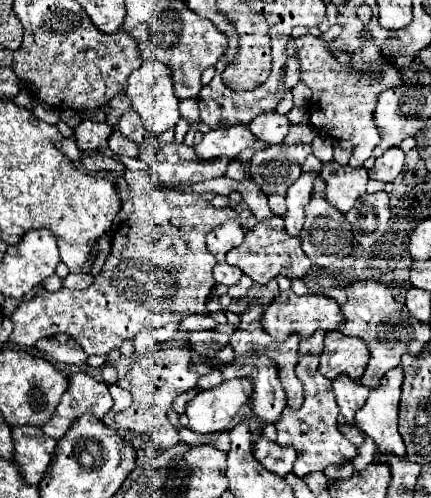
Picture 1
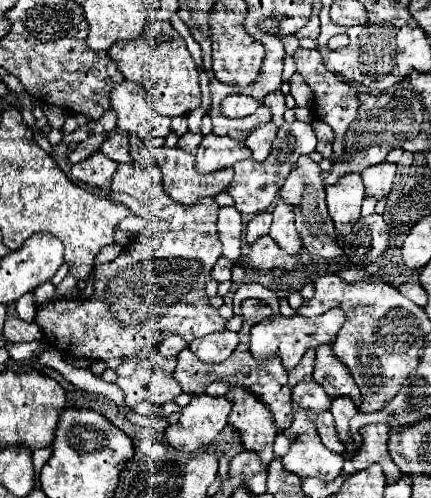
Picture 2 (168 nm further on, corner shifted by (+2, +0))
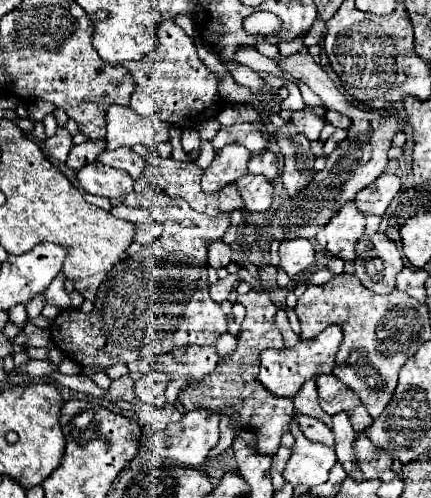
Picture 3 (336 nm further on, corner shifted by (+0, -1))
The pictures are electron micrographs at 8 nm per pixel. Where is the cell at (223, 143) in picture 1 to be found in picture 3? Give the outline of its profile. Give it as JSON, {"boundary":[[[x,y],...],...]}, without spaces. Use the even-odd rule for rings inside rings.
{"boundary":[[[226,145],[204,171],[202,189],[204,193],[216,193],[224,185],[236,183],[240,177],[248,175],[248,159],[252,153],[244,145]]]}

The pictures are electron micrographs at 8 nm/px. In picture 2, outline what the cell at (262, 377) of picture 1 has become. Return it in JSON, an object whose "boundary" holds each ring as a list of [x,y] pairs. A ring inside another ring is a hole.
{"boundary":[[[230,386],[226,398],[234,402],[228,422],[242,434],[244,448],[258,452],[262,462],[270,464],[274,460],[272,444],[278,434],[274,420],[270,420],[270,408],[266,408],[258,396],[252,396],[248,388],[240,386]]]}

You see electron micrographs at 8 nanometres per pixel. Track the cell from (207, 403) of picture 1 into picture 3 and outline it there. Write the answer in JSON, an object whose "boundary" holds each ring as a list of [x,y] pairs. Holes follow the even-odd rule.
{"boundary":[[[196,409],[196,411],[188,411],[182,417],[182,421],[168,425],[164,431],[152,433],[147,437],[146,442],[150,455],[172,459],[176,465],[182,467],[200,467],[208,457],[210,449],[218,443],[218,439],[220,439],[218,413],[212,413],[210,409]]]}

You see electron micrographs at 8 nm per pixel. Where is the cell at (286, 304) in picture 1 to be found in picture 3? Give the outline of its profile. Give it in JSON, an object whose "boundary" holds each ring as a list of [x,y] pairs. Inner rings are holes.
{"boundary":[[[330,325],[316,339],[300,341],[294,349],[282,349],[282,351],[268,349],[260,355],[262,363],[260,363],[258,379],[274,397],[290,397],[292,399],[306,381],[310,381],[322,373],[332,373],[332,369],[336,365],[334,357],[338,353],[340,341],[342,341],[342,329],[338,325]]]}

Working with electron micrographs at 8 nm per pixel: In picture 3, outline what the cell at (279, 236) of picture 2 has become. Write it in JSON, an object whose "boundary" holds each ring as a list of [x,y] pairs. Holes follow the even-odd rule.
{"boundary":[[[294,239],[294,241],[282,241],[280,243],[280,265],[278,269],[284,271],[288,277],[294,277],[302,271],[306,271],[314,263],[314,247],[306,239]]]}

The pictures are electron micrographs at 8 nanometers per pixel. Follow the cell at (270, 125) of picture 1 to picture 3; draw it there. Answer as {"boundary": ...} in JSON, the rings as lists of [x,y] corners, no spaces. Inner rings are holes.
{"boundary":[[[264,151],[264,153],[258,153],[250,159],[248,163],[248,171],[252,175],[262,175],[266,177],[268,181],[272,181],[276,175],[278,175],[278,157],[272,153],[272,151]]]}

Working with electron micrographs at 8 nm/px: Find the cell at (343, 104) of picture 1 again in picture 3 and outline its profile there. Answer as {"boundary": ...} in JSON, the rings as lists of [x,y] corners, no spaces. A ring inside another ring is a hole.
{"boundary":[[[326,111],[326,119],[328,119],[334,127],[338,127],[338,129],[348,129],[348,127],[350,127],[350,119],[344,117],[344,115],[340,115],[340,113],[336,113],[336,111]]]}

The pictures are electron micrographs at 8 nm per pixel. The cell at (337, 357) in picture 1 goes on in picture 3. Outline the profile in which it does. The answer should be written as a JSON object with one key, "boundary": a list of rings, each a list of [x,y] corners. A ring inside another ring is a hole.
{"boundary":[[[318,375],[316,377],[316,389],[318,389],[318,401],[326,415],[346,413],[352,421],[352,427],[356,433],[364,433],[368,425],[372,425],[372,417],[366,413],[364,405],[360,403],[360,397],[348,387],[344,387],[334,375]]]}

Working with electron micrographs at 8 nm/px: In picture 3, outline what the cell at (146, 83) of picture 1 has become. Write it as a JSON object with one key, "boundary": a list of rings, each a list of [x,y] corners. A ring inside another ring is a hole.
{"boundary":[[[112,105],[108,109],[108,125],[106,125],[106,149],[132,147],[136,143],[154,147],[156,143],[168,141],[170,125],[160,121],[158,117],[144,117],[134,113],[130,107]]]}

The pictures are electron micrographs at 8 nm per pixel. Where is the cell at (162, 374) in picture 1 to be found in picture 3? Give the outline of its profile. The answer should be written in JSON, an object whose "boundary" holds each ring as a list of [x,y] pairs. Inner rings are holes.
{"boundary":[[[150,373],[150,375],[144,375],[140,381],[134,383],[134,393],[144,403],[154,405],[154,407],[162,407],[166,403],[164,389],[166,389],[168,381],[170,381],[168,373]]]}

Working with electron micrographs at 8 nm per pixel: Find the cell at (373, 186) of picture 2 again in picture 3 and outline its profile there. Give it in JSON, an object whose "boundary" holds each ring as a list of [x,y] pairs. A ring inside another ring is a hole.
{"boundary":[[[384,173],[370,187],[362,189],[356,195],[356,207],[360,209],[360,213],[366,213],[366,215],[384,215],[386,207],[396,197],[400,187],[402,183],[396,175]]]}

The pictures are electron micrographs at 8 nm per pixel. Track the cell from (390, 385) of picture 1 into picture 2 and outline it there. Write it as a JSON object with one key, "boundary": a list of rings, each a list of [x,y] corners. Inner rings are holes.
{"boundary":[[[366,424],[360,428],[360,434],[362,434],[362,448],[352,458],[352,466],[356,471],[360,471],[368,468],[372,462],[378,462],[386,474],[386,480],[396,482],[402,476],[402,472],[398,472],[394,460],[390,460],[386,446],[390,430],[386,428],[386,424]]]}

